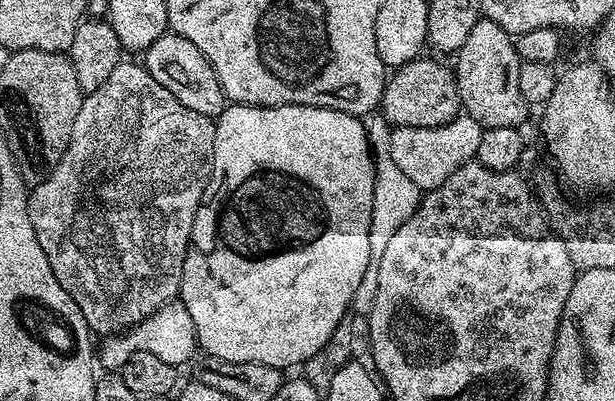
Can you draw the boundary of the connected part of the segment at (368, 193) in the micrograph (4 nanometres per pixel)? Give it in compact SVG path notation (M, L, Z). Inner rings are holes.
M290 103L284 107L228 105L224 107L220 115L214 120L215 144L213 145L213 169L211 170L209 194L204 198L203 204L197 209L197 217L193 221L191 245L187 248L187 256L183 262L183 280L179 286L181 302L185 305L185 309L189 309L189 317L193 317L195 337L198 346L202 348L206 354L212 355L213 357L221 357L221 361L256 363L257 365L269 365L270 367L280 369L288 369L287 367L298 368L305 361L309 361L309 357L313 357L313 353L317 353L317 349L322 349L325 346L325 341L329 341L329 337L333 337L333 329L337 329L337 325L341 325L341 317L351 311L353 293L357 293L357 285L361 285L361 277L365 277L365 269L369 269L369 261L371 260L369 257L369 225L371 224L371 214L373 213L375 161L373 158L373 143L370 138L367 140L367 131L363 128L363 123L364 120L358 115L350 115L337 109L306 107L305 105L297 105L296 103Z

